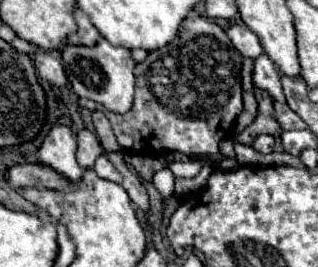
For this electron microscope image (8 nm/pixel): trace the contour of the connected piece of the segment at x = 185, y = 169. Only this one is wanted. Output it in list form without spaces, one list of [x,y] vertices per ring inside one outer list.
[[[190,160],[190,162],[170,162],[170,170],[174,172],[176,177],[194,178],[200,172],[202,164],[198,160]]]

